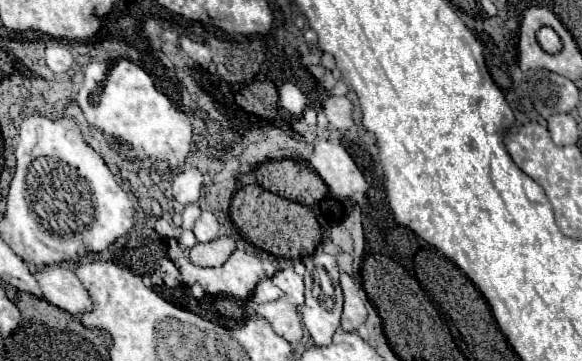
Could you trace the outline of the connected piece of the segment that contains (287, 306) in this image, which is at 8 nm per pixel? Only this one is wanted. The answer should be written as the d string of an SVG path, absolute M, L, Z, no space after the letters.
M283 267L273 277L273 283L283 291L283 297L265 303L251 305L259 315L263 315L273 329L291 343L297 343L303 335L299 307L303 305L303 277L293 271L293 267Z

